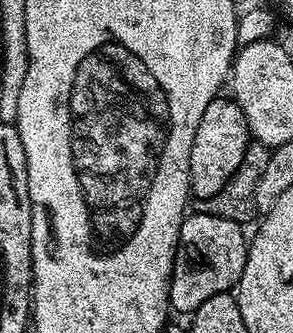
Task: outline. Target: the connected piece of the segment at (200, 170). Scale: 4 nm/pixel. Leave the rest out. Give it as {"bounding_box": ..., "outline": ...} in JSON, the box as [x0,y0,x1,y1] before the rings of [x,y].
{"bounding_box":[189,97,251,200],"outline":[[[218,97],[203,109],[203,117],[199,121],[199,129],[195,129],[195,141],[191,145],[191,161],[189,162],[189,194],[194,200],[206,199],[227,181],[239,169],[239,161],[243,161],[243,153],[247,153],[251,142],[251,136],[244,116],[233,97]]]}

